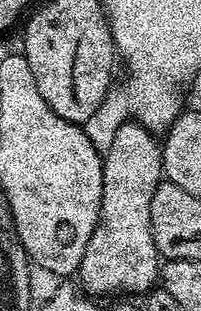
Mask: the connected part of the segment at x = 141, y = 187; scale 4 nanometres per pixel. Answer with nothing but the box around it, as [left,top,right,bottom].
[77,119,163,294]

